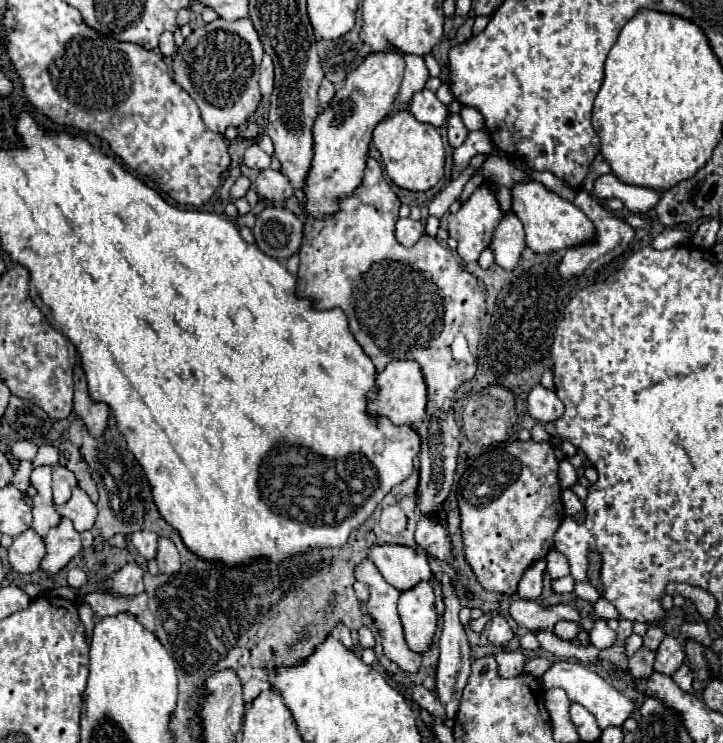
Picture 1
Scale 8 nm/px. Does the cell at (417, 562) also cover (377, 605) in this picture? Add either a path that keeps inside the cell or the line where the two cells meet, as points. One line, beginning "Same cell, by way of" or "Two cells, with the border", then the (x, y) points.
Two cells, with the border (368, 558), (382, 574), (386, 583), (397, 589), (399, 594)

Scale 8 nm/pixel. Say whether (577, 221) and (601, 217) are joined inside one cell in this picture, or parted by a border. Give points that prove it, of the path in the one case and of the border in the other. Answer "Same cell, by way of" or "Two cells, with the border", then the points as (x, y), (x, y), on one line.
Two cells, with the border (566, 249), (582, 245), (582, 243), (588, 243), (588, 241), (592, 242), (595, 235), (595, 227), (592, 220), (588, 219), (588, 216), (574, 202)

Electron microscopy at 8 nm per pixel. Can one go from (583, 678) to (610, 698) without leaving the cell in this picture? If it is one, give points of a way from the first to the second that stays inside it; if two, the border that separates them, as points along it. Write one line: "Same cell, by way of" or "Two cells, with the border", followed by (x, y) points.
Same cell, by way of (597, 689)

